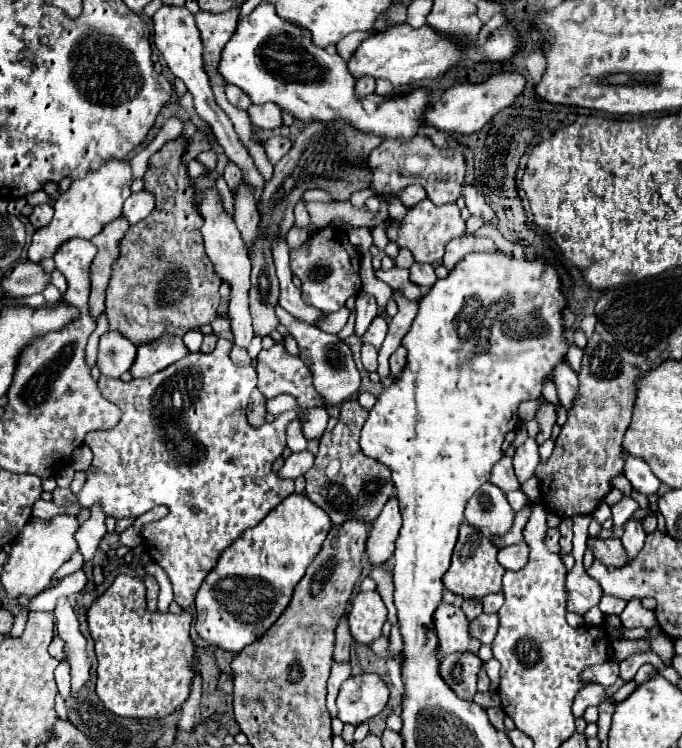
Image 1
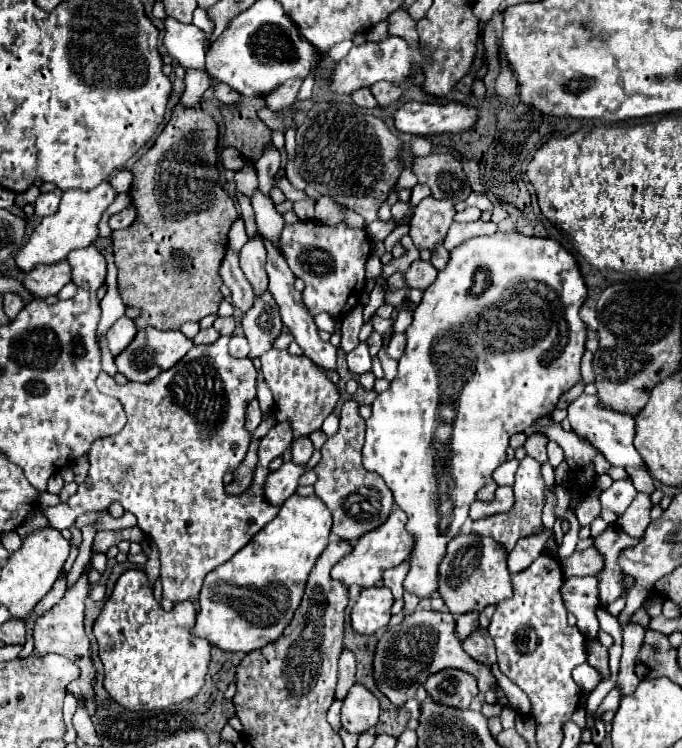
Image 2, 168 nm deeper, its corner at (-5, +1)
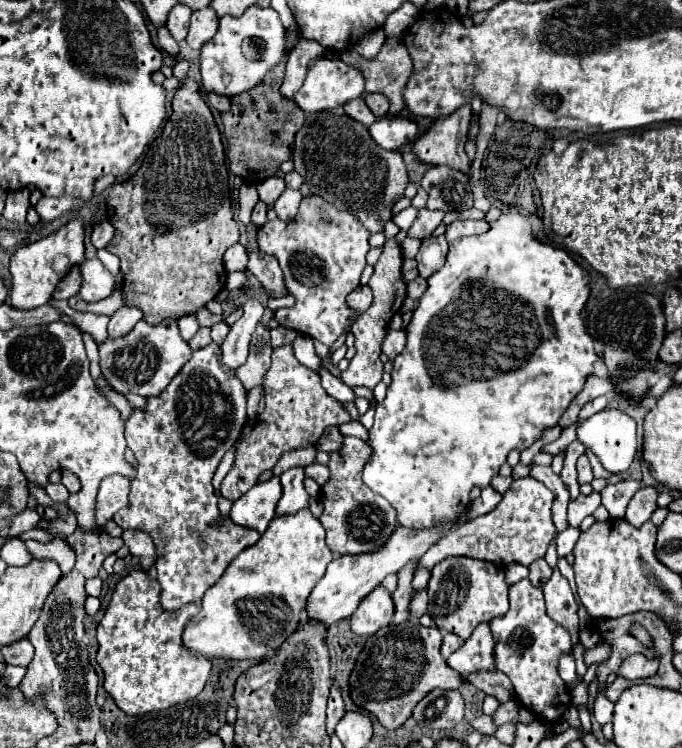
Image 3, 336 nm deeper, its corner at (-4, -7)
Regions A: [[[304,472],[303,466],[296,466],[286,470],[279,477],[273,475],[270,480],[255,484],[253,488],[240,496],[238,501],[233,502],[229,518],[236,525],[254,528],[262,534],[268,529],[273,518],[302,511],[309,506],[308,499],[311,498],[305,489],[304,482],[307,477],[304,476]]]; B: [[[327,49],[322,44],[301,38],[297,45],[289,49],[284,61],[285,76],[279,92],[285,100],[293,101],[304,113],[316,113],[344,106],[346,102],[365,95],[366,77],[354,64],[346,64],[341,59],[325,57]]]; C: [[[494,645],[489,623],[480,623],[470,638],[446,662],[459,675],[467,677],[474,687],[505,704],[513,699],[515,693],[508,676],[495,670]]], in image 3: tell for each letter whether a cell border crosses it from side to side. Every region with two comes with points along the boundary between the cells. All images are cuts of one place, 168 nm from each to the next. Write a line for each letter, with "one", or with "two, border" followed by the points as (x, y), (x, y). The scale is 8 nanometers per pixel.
A: two, border (279, 477), (282, 492), (277, 501), (275, 516)
B: two, border (324, 57), (315, 60), (307, 68), (301, 86), (294, 93), (293, 101)
C: two, border (494, 669), (479, 670), (471, 672), (466, 676)

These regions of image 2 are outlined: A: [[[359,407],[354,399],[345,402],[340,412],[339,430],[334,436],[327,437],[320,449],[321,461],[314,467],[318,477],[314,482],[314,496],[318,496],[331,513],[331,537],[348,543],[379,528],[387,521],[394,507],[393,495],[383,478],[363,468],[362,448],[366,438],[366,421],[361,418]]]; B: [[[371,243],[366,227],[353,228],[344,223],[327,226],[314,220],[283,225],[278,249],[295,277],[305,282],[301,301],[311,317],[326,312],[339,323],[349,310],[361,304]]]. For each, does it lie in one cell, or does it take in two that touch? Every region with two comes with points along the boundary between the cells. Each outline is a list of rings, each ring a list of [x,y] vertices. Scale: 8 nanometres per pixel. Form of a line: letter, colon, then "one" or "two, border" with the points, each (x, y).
A: one
B: one

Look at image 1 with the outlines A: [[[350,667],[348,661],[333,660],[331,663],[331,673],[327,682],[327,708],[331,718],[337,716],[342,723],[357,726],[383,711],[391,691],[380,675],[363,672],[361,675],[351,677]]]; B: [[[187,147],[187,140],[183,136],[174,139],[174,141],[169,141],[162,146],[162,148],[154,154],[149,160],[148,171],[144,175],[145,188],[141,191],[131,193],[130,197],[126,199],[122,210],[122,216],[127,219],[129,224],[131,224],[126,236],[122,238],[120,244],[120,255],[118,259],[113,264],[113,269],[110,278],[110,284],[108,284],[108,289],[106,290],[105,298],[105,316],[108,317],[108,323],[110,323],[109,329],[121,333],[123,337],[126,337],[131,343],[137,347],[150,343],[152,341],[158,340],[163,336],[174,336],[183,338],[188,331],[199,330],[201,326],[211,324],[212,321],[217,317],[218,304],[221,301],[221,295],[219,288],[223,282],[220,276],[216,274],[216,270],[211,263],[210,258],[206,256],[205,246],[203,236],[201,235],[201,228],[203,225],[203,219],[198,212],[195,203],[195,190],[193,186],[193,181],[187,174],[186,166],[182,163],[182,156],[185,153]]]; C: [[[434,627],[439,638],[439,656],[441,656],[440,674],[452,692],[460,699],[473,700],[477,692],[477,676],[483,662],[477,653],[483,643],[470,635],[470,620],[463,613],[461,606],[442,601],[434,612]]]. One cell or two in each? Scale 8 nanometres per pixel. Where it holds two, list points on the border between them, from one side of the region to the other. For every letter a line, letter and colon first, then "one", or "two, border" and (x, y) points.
A: two, border (350, 677), (339, 687), (335, 700), (337, 715)
B: two, border (144, 188), (154, 196), (153, 208), (146, 217), (131, 226)
C: two, border (476, 654), (466, 650), (447, 653), (442, 657)

